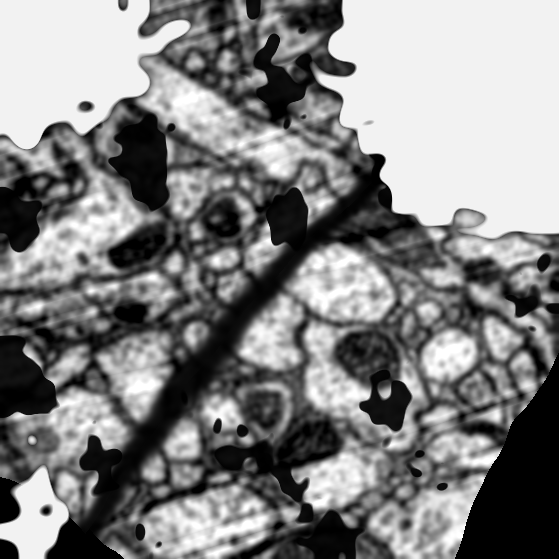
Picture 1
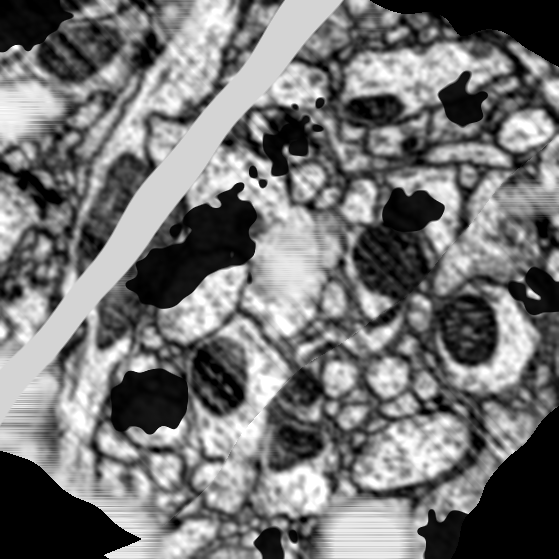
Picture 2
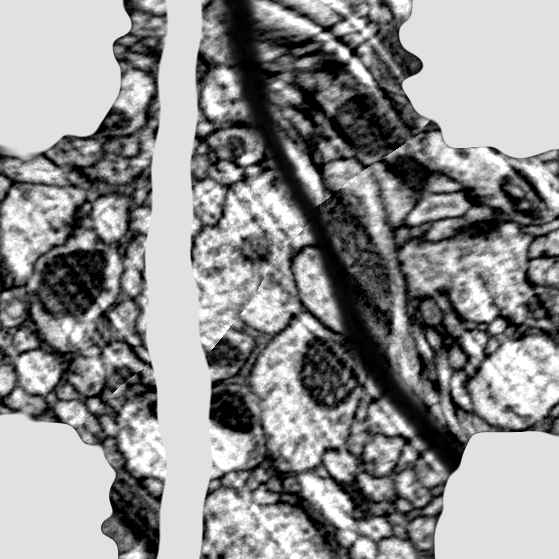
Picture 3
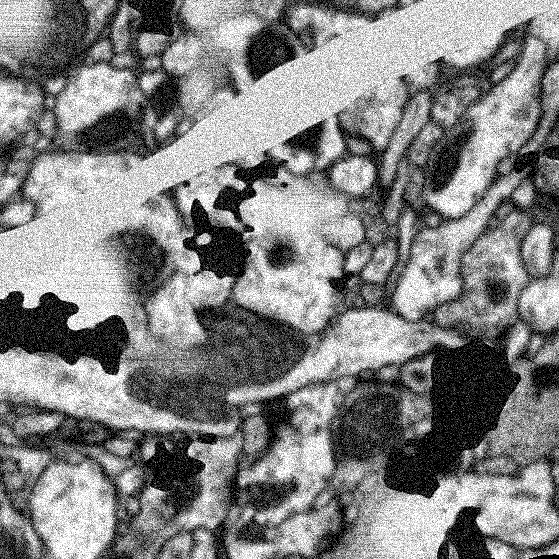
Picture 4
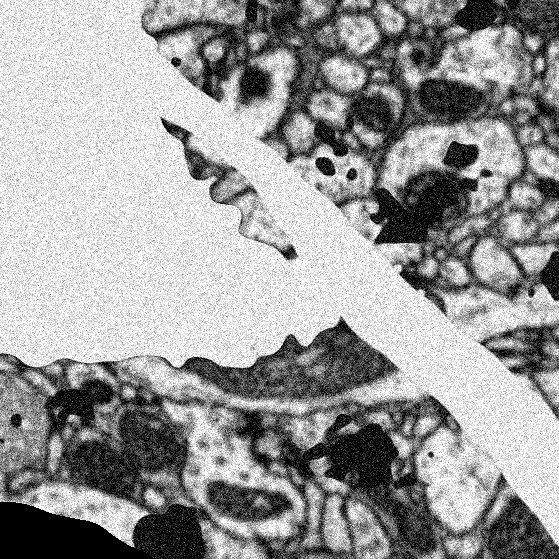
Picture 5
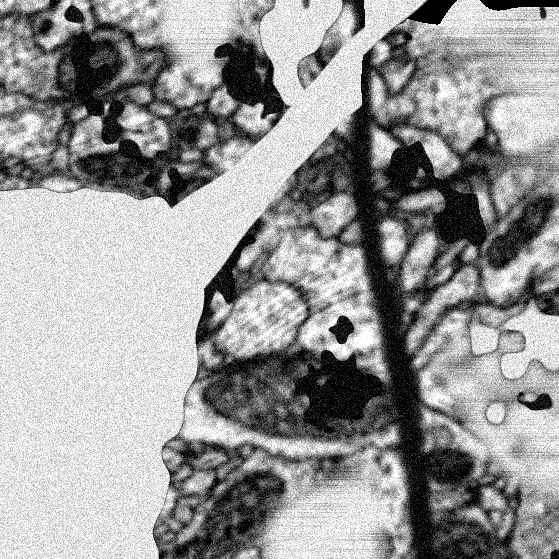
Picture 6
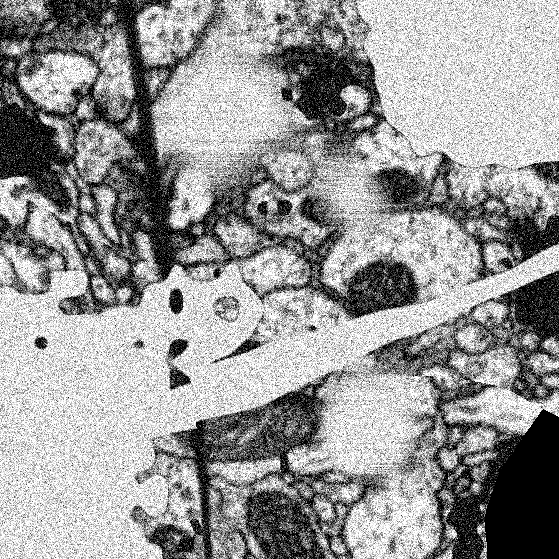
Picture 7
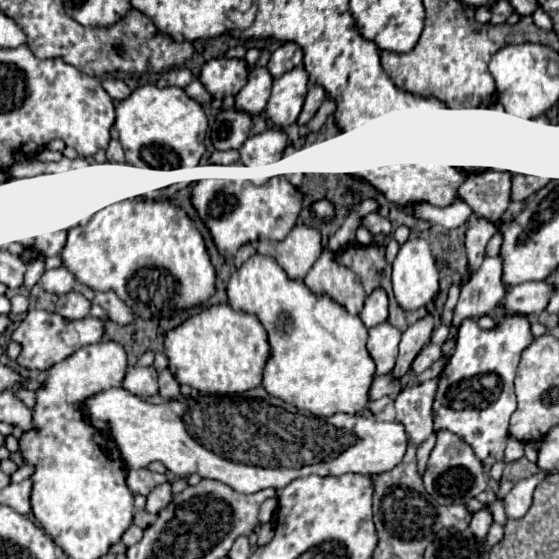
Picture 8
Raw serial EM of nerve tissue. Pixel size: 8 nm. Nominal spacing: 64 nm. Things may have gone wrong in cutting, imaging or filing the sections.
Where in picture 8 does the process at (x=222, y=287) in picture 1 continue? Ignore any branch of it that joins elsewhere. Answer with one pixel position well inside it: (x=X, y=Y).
(x=383, y=342)

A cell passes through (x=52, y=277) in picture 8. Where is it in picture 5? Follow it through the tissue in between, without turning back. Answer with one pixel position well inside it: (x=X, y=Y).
(x=525, y=197)

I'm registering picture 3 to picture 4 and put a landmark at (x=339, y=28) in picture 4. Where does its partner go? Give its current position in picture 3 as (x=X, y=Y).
(x=19, y=230)

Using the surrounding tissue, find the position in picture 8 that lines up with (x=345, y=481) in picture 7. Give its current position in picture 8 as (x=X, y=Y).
(x=137, y=469)

